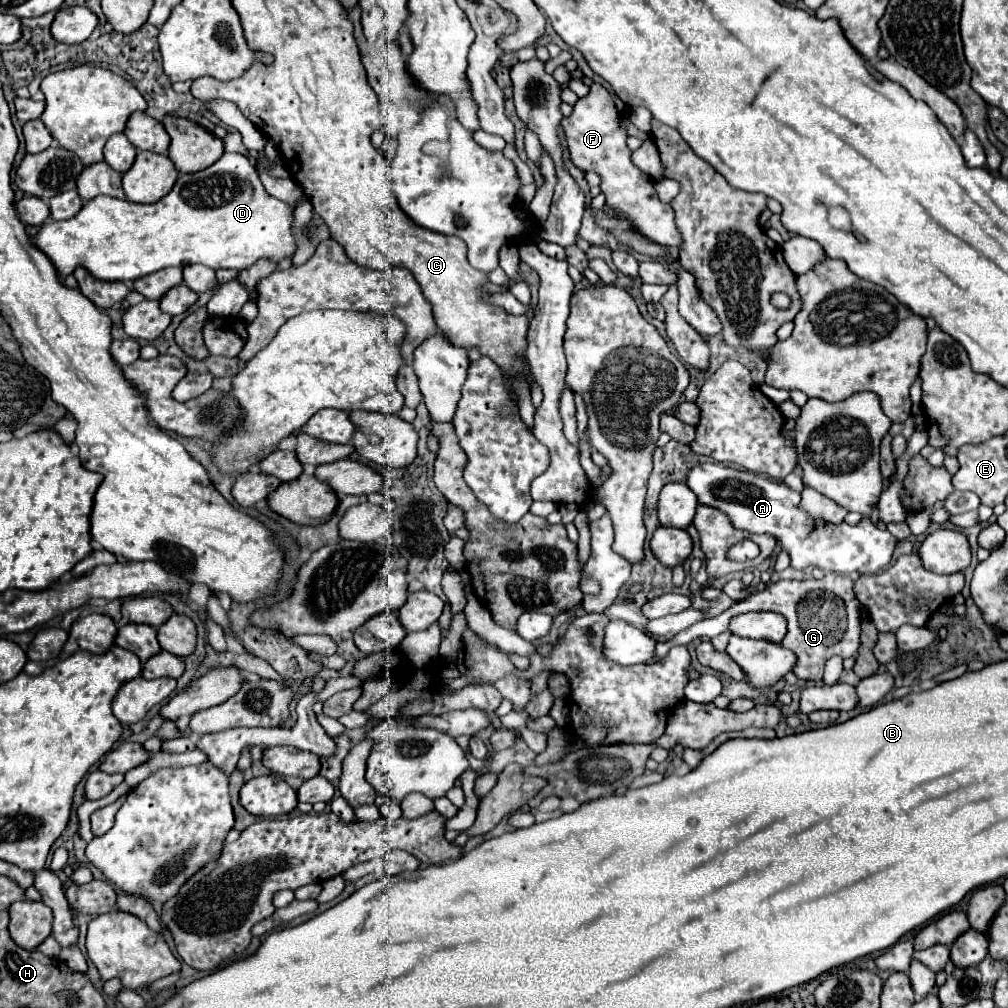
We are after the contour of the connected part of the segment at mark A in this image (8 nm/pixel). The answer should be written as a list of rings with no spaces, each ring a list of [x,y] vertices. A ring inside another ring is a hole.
[[[699,463],[689,469],[687,487],[695,493],[701,505],[725,513],[733,529],[773,535],[781,543],[783,551],[789,553],[791,567],[797,571],[819,567],[825,573],[835,571],[843,575],[877,573],[891,561],[897,545],[897,539],[889,531],[877,529],[869,517],[863,517],[857,525],[849,525],[845,521],[833,525],[825,519],[807,515],[799,509],[801,493],[793,491],[783,481],[773,481],[745,469],[735,469],[721,463]]]

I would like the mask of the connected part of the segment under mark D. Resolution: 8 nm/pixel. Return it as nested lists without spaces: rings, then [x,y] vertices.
[[[223,153],[223,157],[205,171],[179,175],[171,193],[167,193],[157,203],[139,205],[127,199],[99,195],[87,201],[73,219],[47,221],[33,237],[33,245],[51,259],[59,279],[71,275],[79,265],[101,281],[135,281],[165,267],[185,267],[191,263],[201,263],[211,269],[239,271],[251,267],[261,257],[281,261],[295,253],[291,221],[291,207],[265,191],[249,161],[239,153]]]

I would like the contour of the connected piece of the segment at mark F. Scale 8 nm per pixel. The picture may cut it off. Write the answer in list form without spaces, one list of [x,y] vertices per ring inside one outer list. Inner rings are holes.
[[[593,83],[589,95],[575,103],[573,113],[565,117],[561,125],[565,129],[573,163],[583,171],[595,171],[601,175],[601,191],[607,197],[607,205],[623,213],[631,225],[651,241],[667,247],[679,247],[683,243],[683,237],[675,225],[673,209],[665,203],[661,205],[651,179],[631,163],[631,149],[625,143],[627,131],[621,125],[619,111],[611,99],[611,93],[603,85]]]

